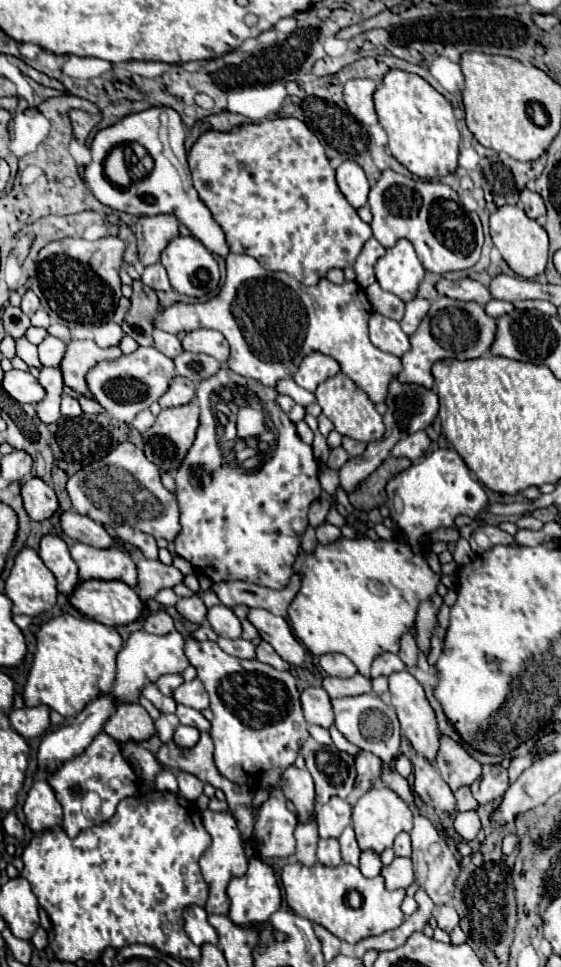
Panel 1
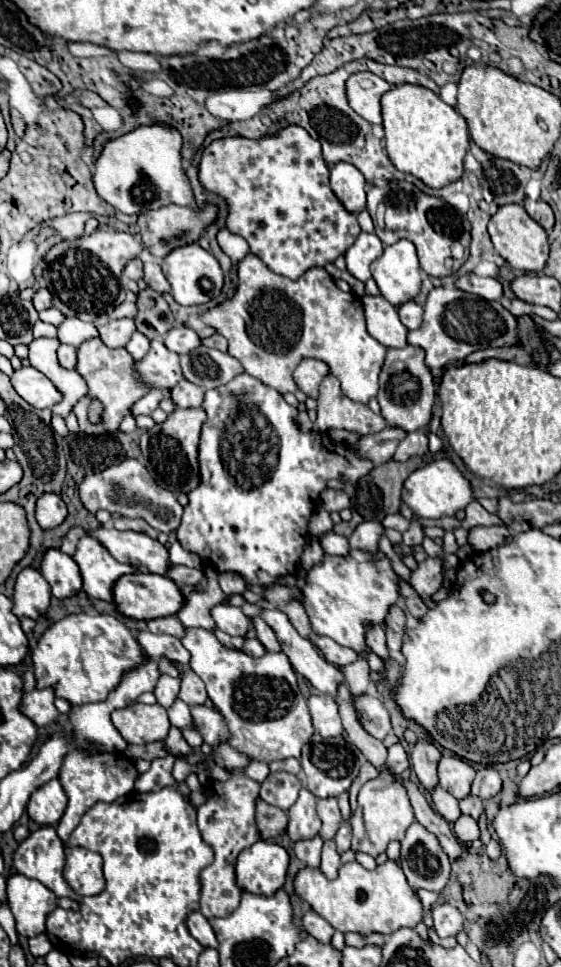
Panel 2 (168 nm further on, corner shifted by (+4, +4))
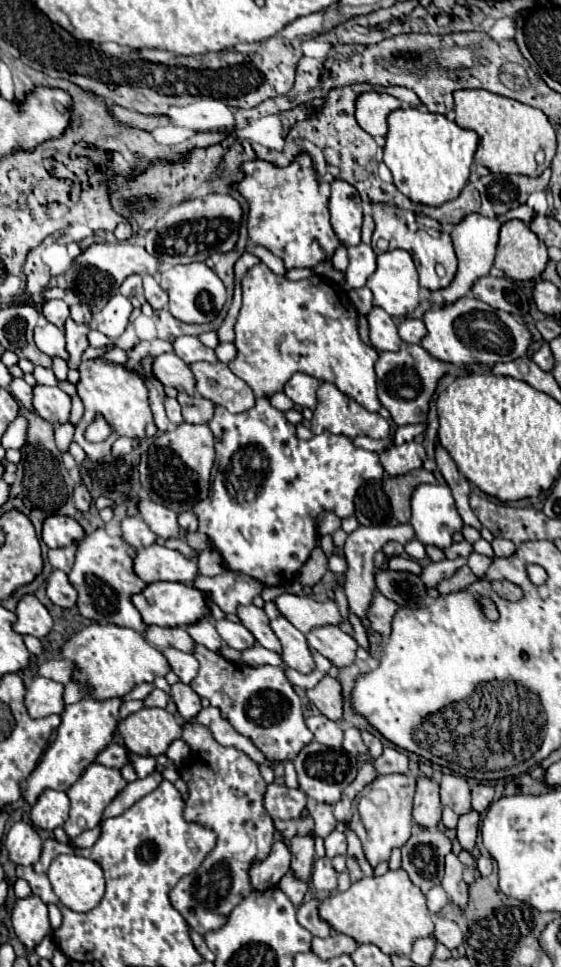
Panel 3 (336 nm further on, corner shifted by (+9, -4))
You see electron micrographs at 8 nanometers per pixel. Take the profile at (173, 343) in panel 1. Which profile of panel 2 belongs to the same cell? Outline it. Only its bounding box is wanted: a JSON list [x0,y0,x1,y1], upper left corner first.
[164,326,202,354]

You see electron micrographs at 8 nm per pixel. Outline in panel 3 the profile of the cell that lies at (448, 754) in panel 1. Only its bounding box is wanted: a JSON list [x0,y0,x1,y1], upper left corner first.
[441,774,471,814]

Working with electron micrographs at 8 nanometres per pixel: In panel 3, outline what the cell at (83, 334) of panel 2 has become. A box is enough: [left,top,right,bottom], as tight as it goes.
[88,330,114,348]

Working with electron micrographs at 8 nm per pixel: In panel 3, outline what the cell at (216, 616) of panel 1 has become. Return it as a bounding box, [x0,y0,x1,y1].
[215,620,255,652]

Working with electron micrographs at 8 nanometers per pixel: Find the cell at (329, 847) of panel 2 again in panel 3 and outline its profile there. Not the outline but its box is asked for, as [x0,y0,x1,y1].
[311,856,337,894]

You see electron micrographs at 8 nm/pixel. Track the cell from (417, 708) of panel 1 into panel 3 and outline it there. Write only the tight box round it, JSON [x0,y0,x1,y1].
[413,778,441,828]

